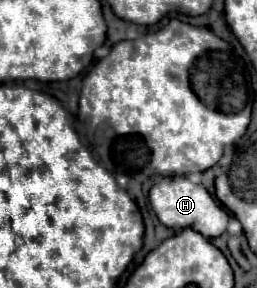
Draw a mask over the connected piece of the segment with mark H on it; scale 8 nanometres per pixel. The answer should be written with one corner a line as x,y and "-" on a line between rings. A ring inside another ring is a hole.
164,177
160,183
156,183
150,189
148,199
150,199
150,205
152,205
154,213
158,215
160,223
170,229
192,227
206,239
220,237
226,231
228,213
210,197
210,193
202,185
190,183
188,177

